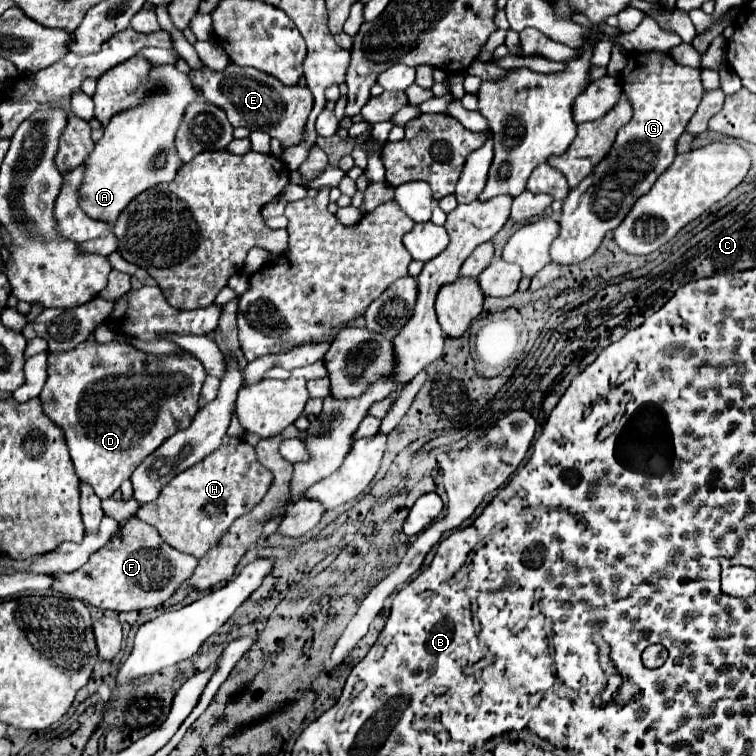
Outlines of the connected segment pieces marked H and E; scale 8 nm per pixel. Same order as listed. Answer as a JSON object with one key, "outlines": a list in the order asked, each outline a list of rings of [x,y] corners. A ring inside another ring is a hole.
{"outlines":[[[[224,436],[216,452],[206,456],[200,464],[180,472],[162,488],[154,502],[144,504],[136,512],[136,518],[154,526],[172,548],[202,558],[218,544],[238,516],[250,512],[264,498],[270,484],[272,472],[258,462],[254,446],[242,438]]],[[[230,64],[222,72],[210,72],[204,66],[204,70],[192,70],[190,76],[194,84],[200,86],[202,96],[228,114],[228,120],[234,128],[244,126],[248,130],[268,132],[272,138],[278,138],[284,148],[300,144],[304,140],[306,120],[314,104],[312,92],[308,88],[284,86],[274,76],[268,76],[256,68],[242,68],[236,64]]]]}

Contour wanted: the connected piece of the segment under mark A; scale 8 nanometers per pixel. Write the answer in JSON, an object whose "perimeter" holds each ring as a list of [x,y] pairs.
{"perimeter":[[[154,66],[154,70],[150,72],[152,80],[158,80],[162,84],[160,90],[154,90],[152,94],[148,94],[148,98],[144,98],[144,104],[120,112],[116,114],[110,124],[104,128],[102,138],[96,142],[94,152],[88,156],[86,164],[84,164],[84,180],[80,184],[80,208],[92,216],[92,220],[104,220],[108,224],[114,224],[120,216],[120,212],[144,190],[162,184],[162,182],[172,182],[178,168],[182,166],[176,148],[174,148],[174,134],[184,118],[184,110],[190,102],[194,102],[198,96],[194,92],[194,88],[190,86],[190,78],[182,72],[178,72],[174,66]]]}

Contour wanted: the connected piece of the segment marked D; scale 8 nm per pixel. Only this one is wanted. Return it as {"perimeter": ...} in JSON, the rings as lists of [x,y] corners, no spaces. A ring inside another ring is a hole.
{"perimeter":[[[86,340],[68,352],[48,352],[48,380],[40,402],[44,414],[64,430],[80,482],[90,484],[96,496],[110,498],[124,480],[130,480],[132,472],[148,454],[172,434],[192,424],[200,408],[198,398],[204,380],[206,370],[202,362],[190,352],[158,358],[130,344],[98,344],[96,340]]]}

